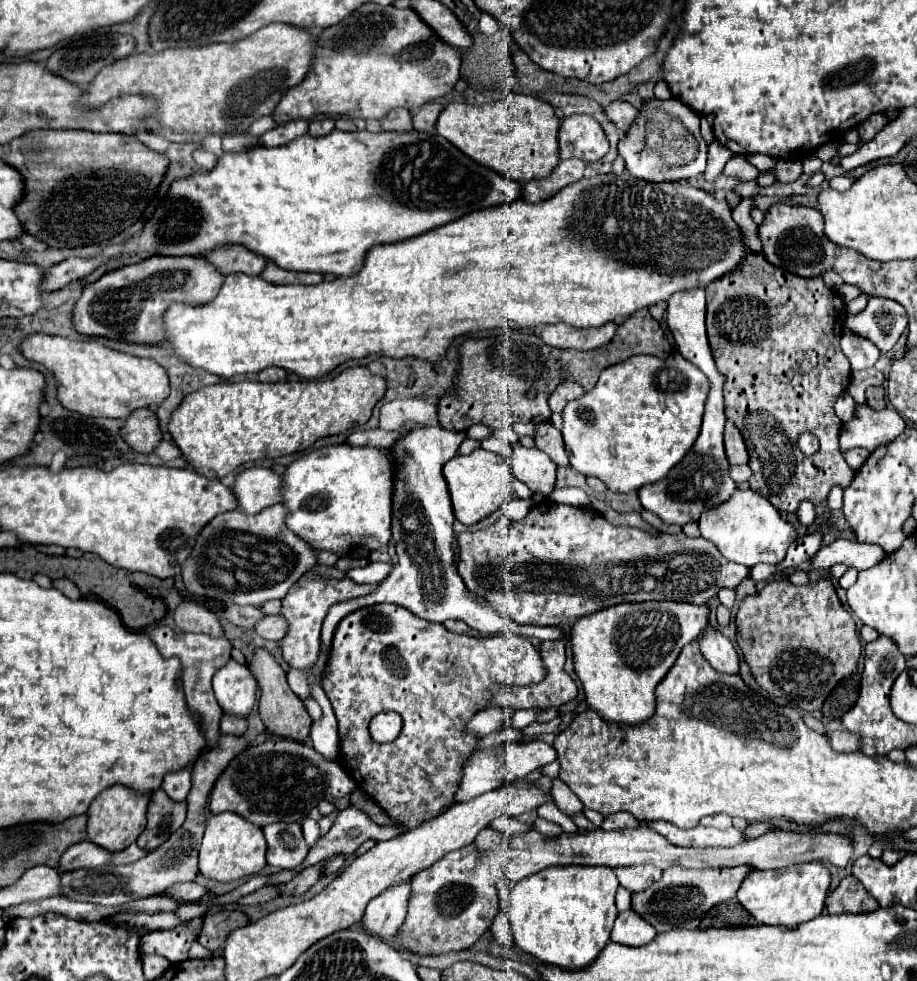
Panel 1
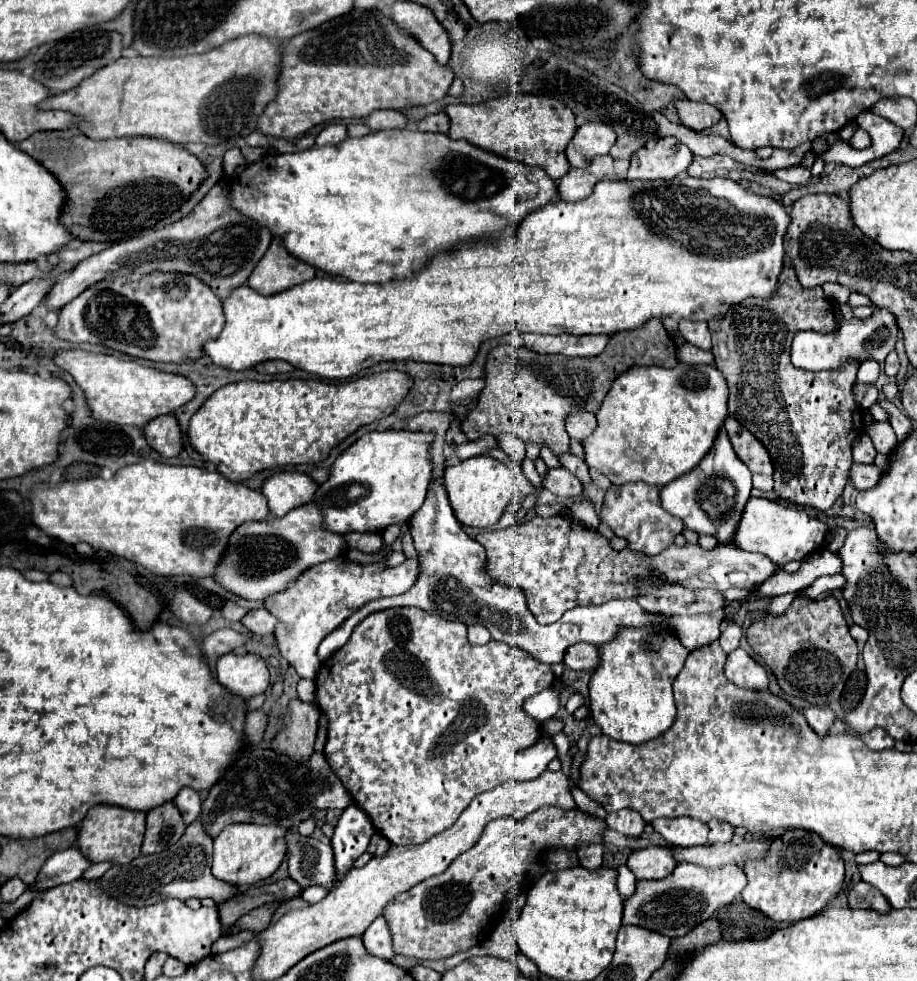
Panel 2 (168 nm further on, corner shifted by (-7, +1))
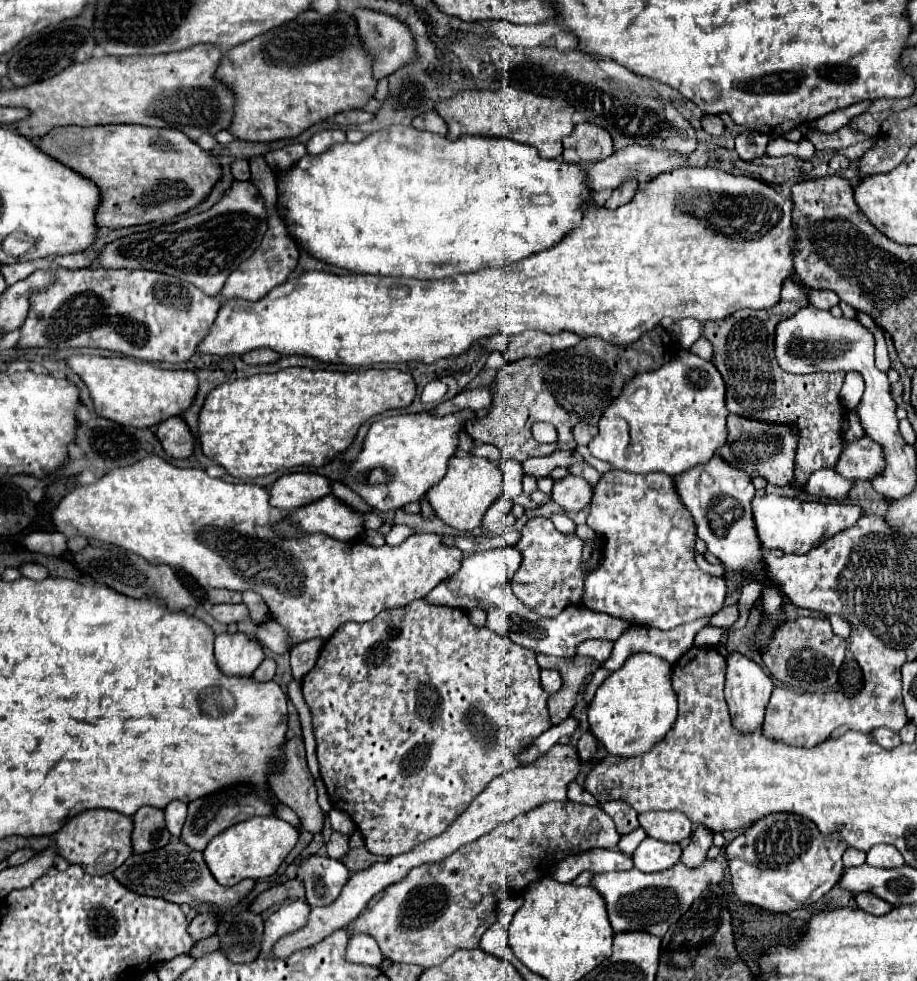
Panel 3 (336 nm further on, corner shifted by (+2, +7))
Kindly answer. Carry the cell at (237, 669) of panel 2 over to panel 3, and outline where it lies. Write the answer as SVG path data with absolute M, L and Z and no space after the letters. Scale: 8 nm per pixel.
M244 632L218 634L214 642L214 654L220 670L230 676L252 676L264 660L262 644Z

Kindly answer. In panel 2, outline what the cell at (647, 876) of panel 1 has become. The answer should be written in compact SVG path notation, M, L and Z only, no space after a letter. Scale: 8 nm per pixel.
M643 848L633 852L627 858L627 868L635 874L637 880L661 880L667 878L677 862L669 856L665 848Z

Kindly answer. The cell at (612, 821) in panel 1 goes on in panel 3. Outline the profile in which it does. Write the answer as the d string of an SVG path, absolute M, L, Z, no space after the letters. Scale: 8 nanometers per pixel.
M610 800L610 802L602 804L602 810L614 820L616 830L622 836L630 834L630 832L634 832L638 828L638 814L630 804L626 804L622 800Z

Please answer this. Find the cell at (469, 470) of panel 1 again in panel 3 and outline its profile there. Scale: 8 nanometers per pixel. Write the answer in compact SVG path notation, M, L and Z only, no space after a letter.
M452 456L448 460L446 476L428 490L426 498L434 510L434 514L448 526L456 530L474 530L482 524L486 510L498 500L502 494L502 472L498 464L488 458L478 456Z

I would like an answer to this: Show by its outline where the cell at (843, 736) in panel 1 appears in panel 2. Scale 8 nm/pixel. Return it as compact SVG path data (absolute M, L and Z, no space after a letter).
M873 728L871 732L861 734L861 740L863 740L863 744L865 744L867 748L871 748L871 750L893 748L893 744L895 744L895 740L893 740L887 732L883 732L883 728Z

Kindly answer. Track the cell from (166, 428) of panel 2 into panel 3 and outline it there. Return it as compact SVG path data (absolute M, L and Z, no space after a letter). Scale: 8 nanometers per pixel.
M180 416L168 418L156 426L156 436L172 458L190 458L194 454L194 436Z

